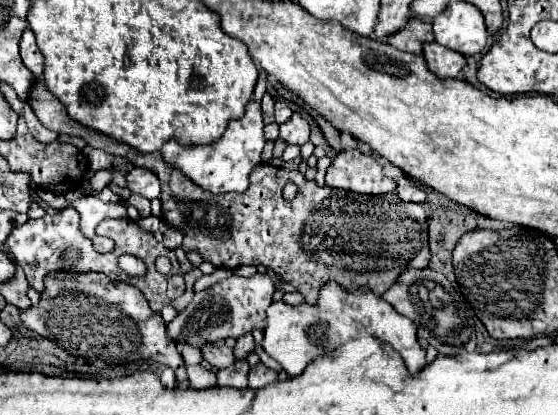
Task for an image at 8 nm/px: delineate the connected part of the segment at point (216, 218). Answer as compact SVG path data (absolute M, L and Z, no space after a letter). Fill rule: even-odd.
M41 84L37 88L37 104L33 104L33 112L37 118L55 132L73 134L83 138L89 146L101 148L113 156L123 156L125 160L133 162L135 166L145 166L153 170L161 180L161 204L163 204L163 218L169 226L183 232L183 250L197 250L203 260L211 262L215 268L239 268L245 264L265 266L267 270L279 274L287 284L303 294L309 304L317 302L317 292L321 284L335 280L347 290L355 290L359 286L369 286L377 296L387 292L397 278L407 270L423 270L429 266L431 252L429 252L429 228L427 228L427 212L423 204L403 202L395 192L391 194L357 194L349 190L317 186L315 180L307 180L301 172L289 172L285 168L275 168L271 164L259 164L253 170L249 190L243 194L211 194L205 192L201 186L193 184L177 166L167 164L161 152L141 154L129 144L117 142L93 128L87 128L73 118L69 118L67 108L57 102L53 94ZM287 182L297 184L295 200L287 202L283 198L283 186Z

